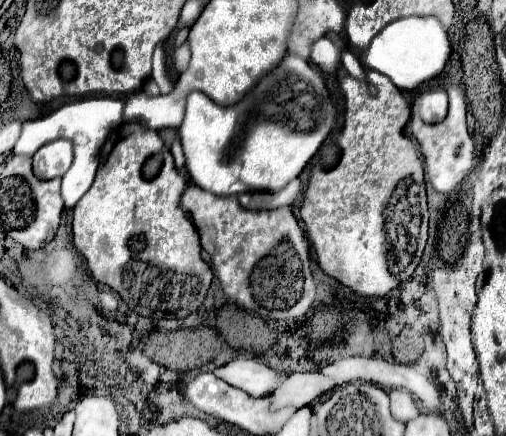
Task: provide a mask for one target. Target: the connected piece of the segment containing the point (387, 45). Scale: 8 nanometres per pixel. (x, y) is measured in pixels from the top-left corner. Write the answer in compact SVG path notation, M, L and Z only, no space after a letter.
M408 16L394 20L370 42L366 50L354 48L354 54L360 58L364 68L372 68L388 76L400 90L414 90L422 82L436 78L444 70L450 52L448 34L434 16Z

